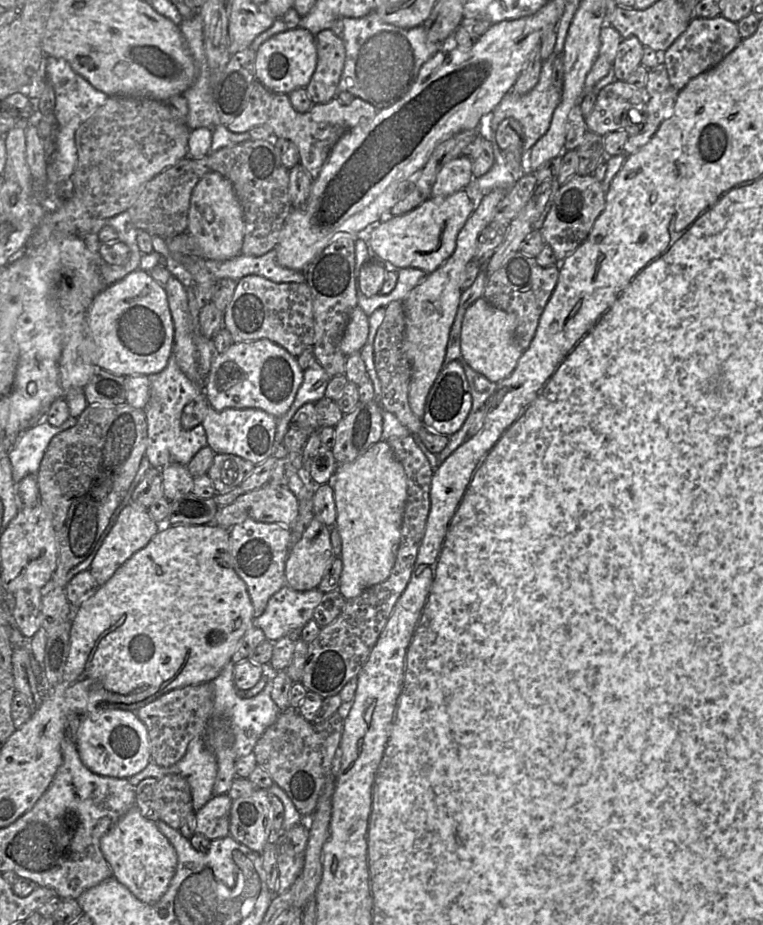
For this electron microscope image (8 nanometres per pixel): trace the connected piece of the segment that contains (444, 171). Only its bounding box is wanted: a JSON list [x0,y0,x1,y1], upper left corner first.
[431,155,473,197]

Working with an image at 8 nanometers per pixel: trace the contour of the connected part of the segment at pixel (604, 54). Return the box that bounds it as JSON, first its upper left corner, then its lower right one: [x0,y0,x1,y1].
[583,24,622,95]

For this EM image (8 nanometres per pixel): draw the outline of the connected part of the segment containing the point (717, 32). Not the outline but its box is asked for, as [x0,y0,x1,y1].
[661,15,741,91]

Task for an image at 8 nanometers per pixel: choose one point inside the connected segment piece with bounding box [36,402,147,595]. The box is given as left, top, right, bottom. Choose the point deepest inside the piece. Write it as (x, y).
(86, 470)

